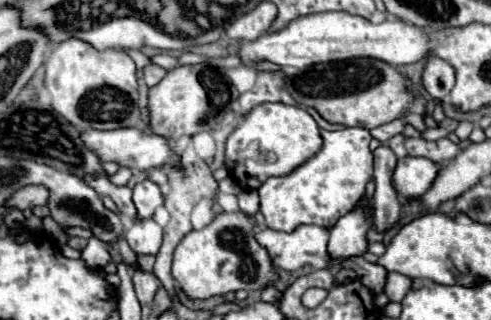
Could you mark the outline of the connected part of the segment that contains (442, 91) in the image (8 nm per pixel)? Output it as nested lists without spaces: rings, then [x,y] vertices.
[[[439,58],[427,60],[423,72],[423,86],[435,100],[447,98],[453,84],[455,84],[455,72],[451,72],[451,66],[445,60]]]

